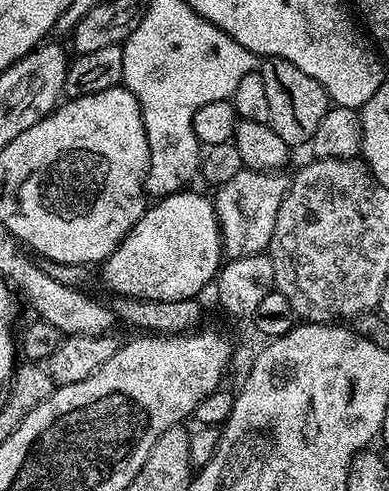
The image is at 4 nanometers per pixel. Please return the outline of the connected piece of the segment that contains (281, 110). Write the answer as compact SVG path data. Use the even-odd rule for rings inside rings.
M279 56L263 59L260 71L264 78L264 87L268 90L268 114L270 115L270 127L284 138L284 142L291 146L297 144L309 145L316 134L316 126L320 126L320 118L332 106L332 101L327 96L324 86L316 82L316 78L304 74L300 66L292 66Z

